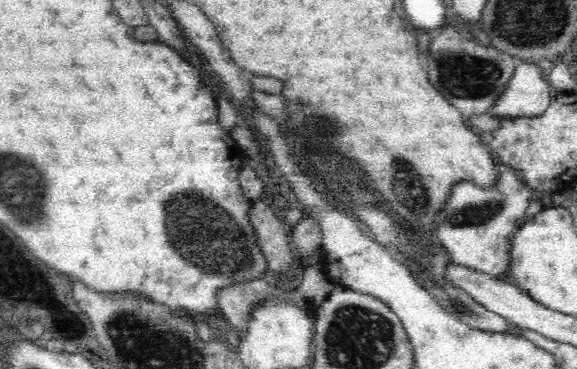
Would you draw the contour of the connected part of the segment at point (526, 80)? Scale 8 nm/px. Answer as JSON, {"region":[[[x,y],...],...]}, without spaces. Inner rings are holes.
{"region":[[[517,61],[508,87],[487,113],[499,118],[541,115],[551,105],[554,96],[555,92],[539,72],[538,64]]]}

